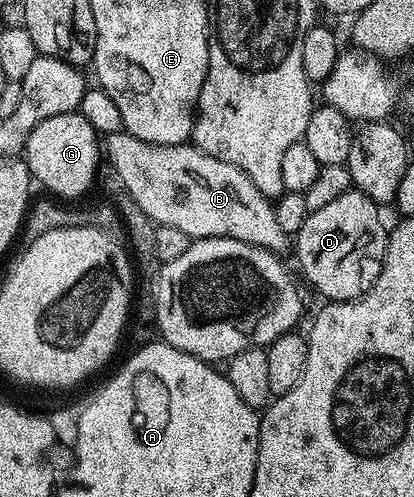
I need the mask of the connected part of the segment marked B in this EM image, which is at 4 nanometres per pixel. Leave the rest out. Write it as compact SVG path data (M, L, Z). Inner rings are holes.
M123 130L105 137L104 160L114 167L119 182L126 187L125 195L133 199L135 206L147 219L158 226L176 227L191 238L227 236L255 244L257 248L266 248L269 252L282 254L285 253L285 248L287 251L288 235L280 228L271 197L260 194L260 190L256 190L252 178L248 178L244 170L220 158L204 154L193 143L149 144Z

